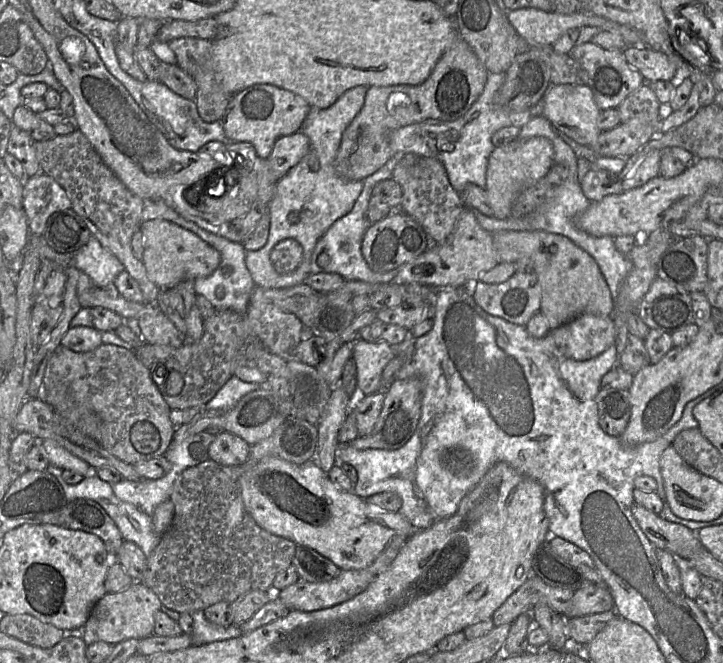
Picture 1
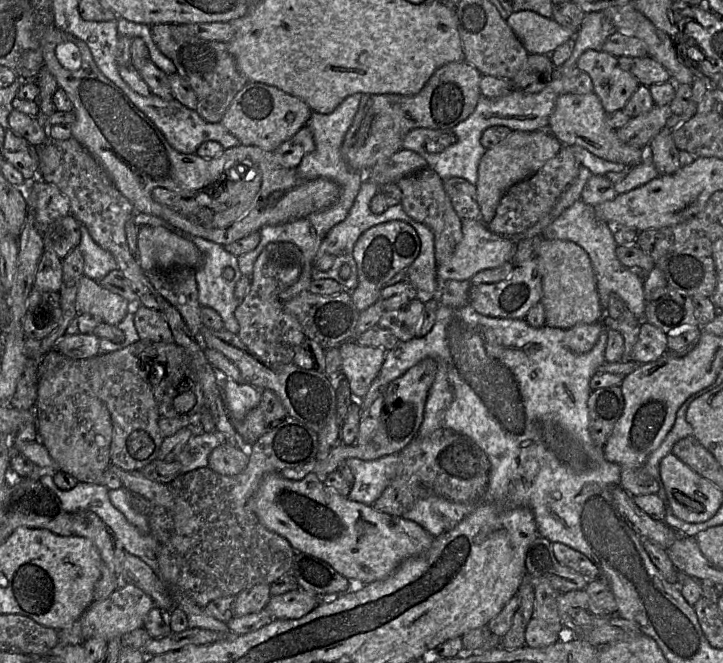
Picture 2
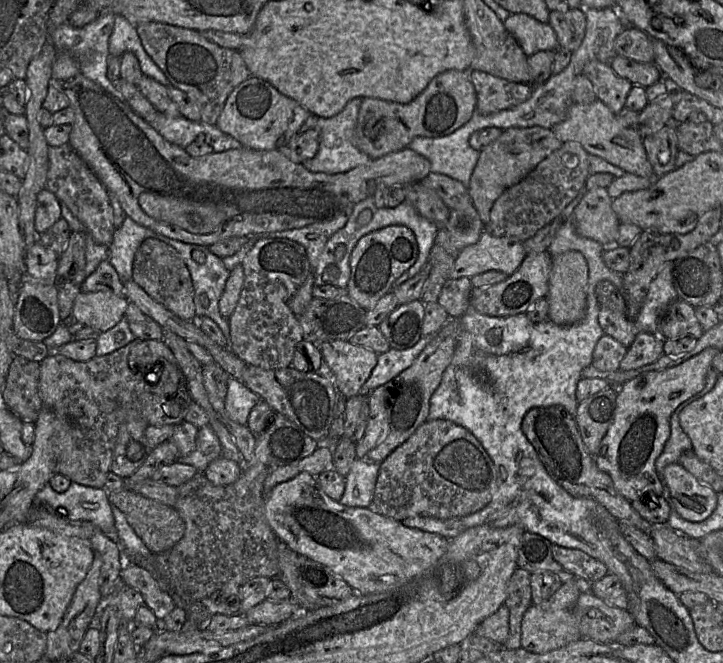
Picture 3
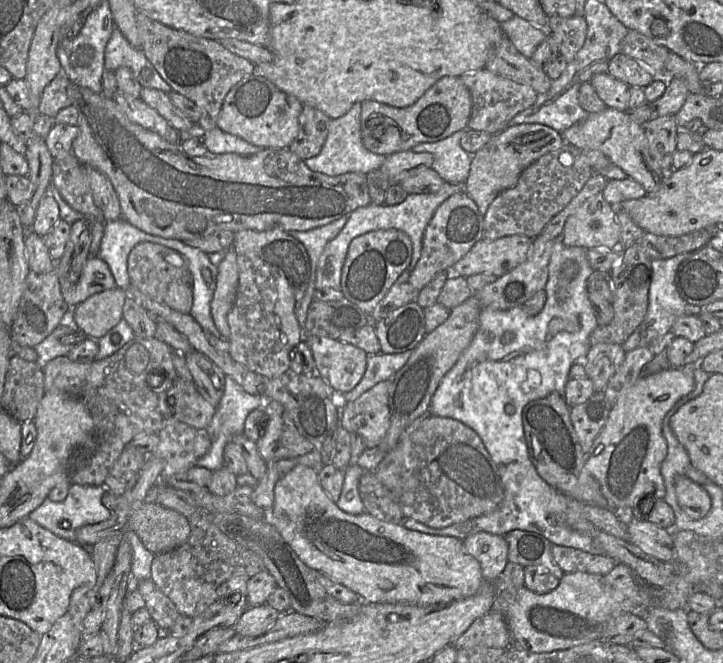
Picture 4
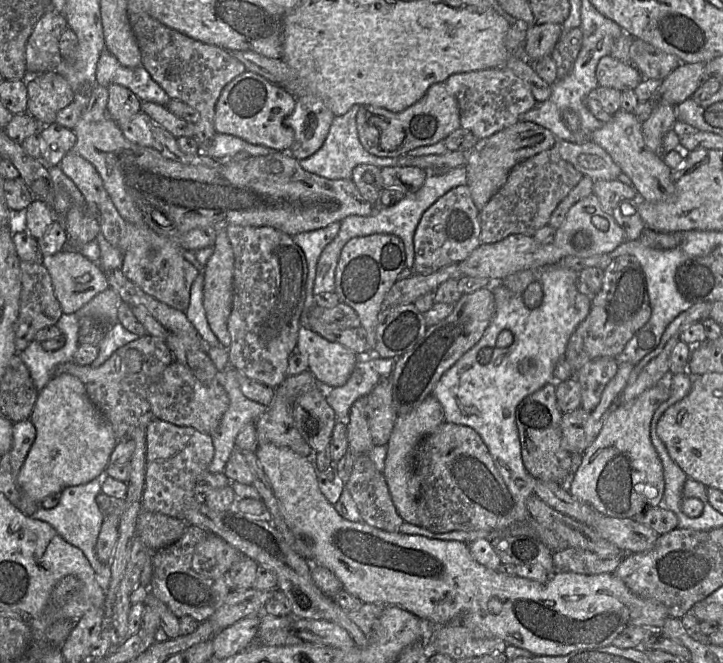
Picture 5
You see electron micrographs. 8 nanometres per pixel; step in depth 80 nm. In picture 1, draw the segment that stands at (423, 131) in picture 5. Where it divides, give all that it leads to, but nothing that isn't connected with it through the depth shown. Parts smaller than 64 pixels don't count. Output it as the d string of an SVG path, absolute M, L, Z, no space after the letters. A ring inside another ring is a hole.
M460 37L440 57L429 77L420 85L369 86L360 112L342 134L334 166L337 174L346 180L363 181L388 162L394 161L389 145L389 134L393 130L426 119L453 121L463 116L482 93L489 72L472 48Z

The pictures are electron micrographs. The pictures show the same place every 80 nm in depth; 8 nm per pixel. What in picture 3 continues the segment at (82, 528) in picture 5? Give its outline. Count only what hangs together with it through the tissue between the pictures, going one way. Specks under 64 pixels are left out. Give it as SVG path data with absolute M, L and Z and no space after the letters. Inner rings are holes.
M48 482L36 494L33 505L45 505L69 521L91 522L113 541L118 542L115 519L105 488L92 488L71 482L63 493L53 490Z

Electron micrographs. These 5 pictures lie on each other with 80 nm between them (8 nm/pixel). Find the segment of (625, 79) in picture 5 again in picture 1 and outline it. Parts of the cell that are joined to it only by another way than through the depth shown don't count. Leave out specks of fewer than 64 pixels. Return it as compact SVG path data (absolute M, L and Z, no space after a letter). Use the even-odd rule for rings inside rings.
M628 46L624 49L628 64L640 72L644 81L671 81L676 74L676 64L663 52L648 46Z

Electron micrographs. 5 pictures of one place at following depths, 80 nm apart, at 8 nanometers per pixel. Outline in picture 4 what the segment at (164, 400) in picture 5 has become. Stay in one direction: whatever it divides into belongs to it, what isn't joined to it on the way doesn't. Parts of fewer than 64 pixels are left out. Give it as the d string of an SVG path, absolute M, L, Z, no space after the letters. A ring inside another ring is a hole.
M177 376L166 394L175 420L206 430L215 416L216 407L199 393L193 381Z

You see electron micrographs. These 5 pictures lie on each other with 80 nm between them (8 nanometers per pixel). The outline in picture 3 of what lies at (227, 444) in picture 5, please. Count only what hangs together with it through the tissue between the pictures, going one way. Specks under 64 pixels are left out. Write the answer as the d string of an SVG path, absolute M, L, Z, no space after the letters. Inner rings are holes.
M227 380L225 410L228 417L241 425L247 425L248 417L260 397L247 388L240 380ZM208 424L199 431L196 436L195 448L188 455L177 459L178 462L193 466L198 471L203 472L209 463L222 455L220 441Z

